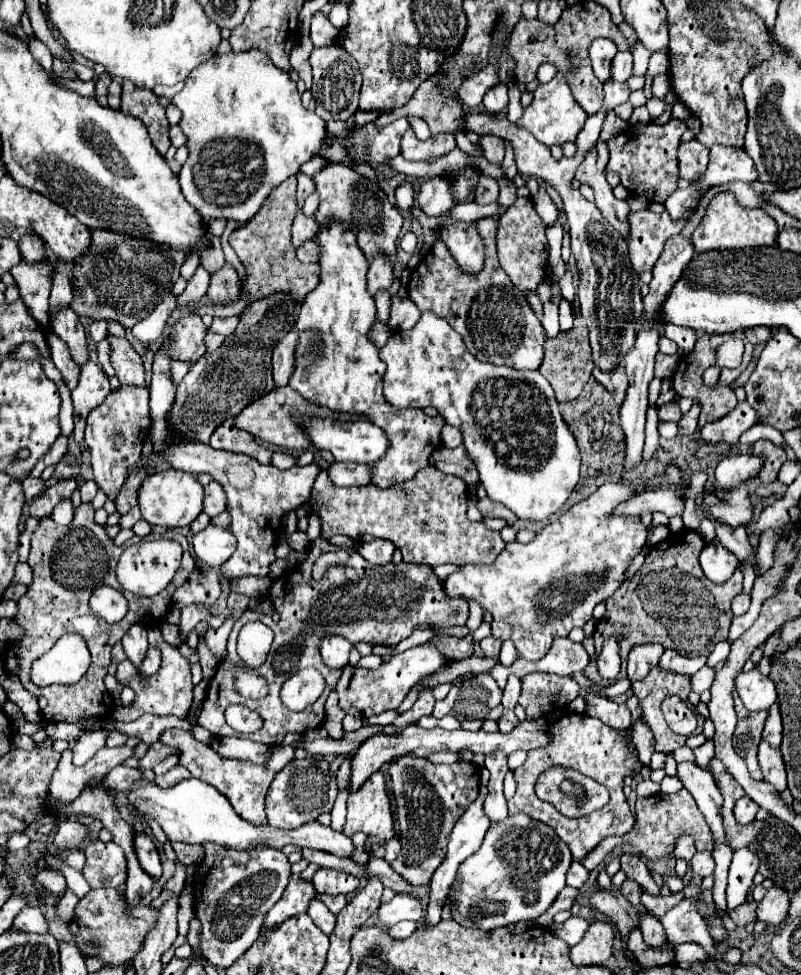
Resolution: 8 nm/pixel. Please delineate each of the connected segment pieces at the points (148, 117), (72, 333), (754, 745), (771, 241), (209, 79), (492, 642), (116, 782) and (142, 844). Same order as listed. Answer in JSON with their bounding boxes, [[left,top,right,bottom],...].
[[120,80,170,156],[50,306,88,366],[732,692,766,780],[692,190,778,252],[172,48,326,220],[480,636,502,656],[104,766,140,792],[134,834,162,878]]

